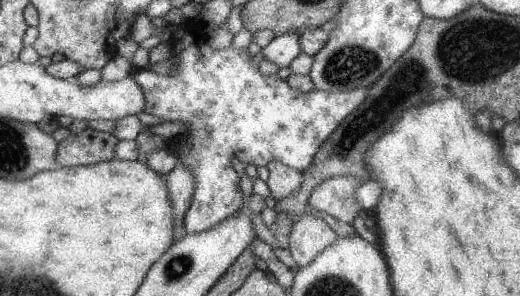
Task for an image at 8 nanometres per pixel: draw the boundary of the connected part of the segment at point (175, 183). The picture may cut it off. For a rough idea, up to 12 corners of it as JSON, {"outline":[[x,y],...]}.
{"outline":[[186,164],[166,175],[174,241],[186,234],[184,215],[196,180]]}

